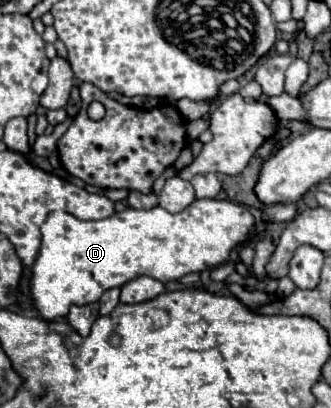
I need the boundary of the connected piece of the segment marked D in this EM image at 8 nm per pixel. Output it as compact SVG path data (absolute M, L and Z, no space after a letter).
M194 200L178 214L164 208L126 208L92 222L78 220L66 212L52 212L40 230L40 252L30 268L30 298L34 310L52 322L68 316L72 304L98 302L104 290L122 286L132 278L150 276L170 282L226 262L232 248L252 236L254 216L246 206L234 202Z

